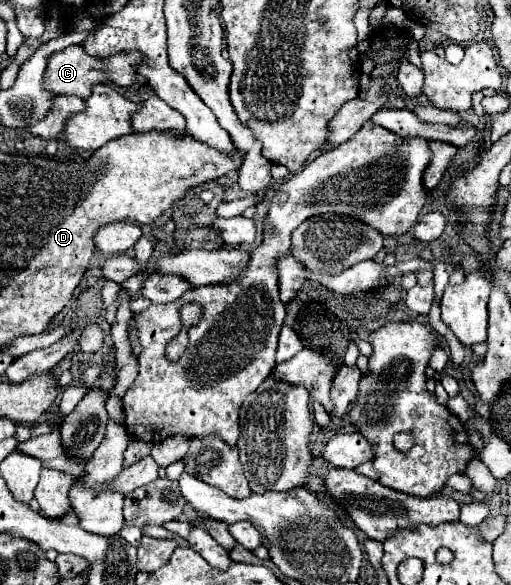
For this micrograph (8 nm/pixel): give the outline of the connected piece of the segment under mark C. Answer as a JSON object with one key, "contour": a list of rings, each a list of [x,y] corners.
{"contour":[[[68,46],[60,52],[54,52],[44,70],[44,90],[52,96],[78,96],[88,98],[90,86],[96,82],[112,80],[118,86],[130,86],[136,78],[136,66],[140,64],[140,52],[130,52],[128,56],[112,56],[112,60],[92,60],[92,56],[84,56],[80,46]]]}

